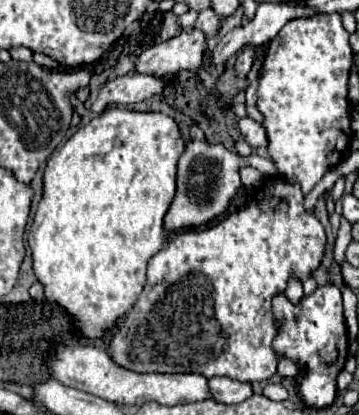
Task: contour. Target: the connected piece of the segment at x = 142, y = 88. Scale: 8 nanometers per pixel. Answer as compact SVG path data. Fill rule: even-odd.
M128 73L122 77L116 77L112 81L108 81L96 101L92 103L92 111L94 113L102 113L106 111L108 105L134 105L138 101L144 101L152 95L158 95L164 89L164 81L160 77L154 75L142 75L142 73Z

